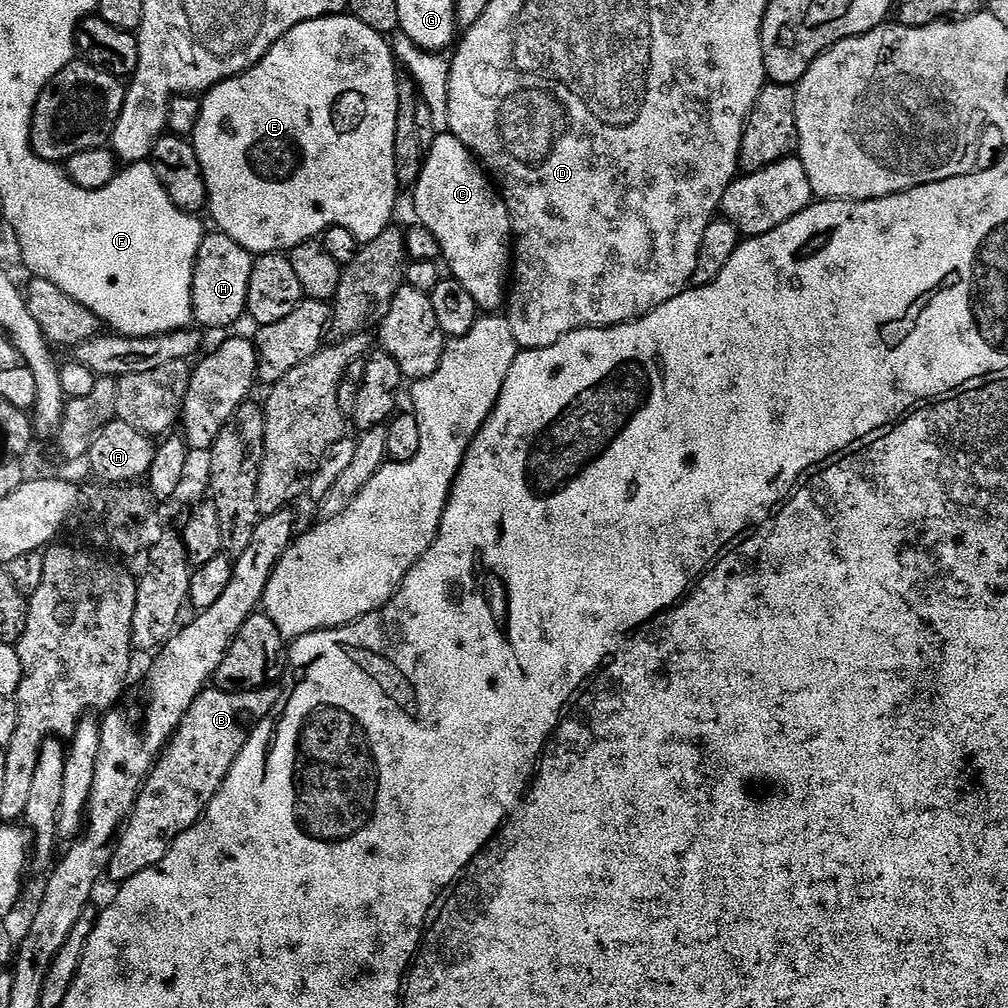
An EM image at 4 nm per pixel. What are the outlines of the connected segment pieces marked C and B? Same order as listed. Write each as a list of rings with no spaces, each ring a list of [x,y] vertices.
[[[437,135],[433,145],[427,148],[423,161],[420,177],[414,186],[415,219],[426,225],[434,238],[438,238],[443,263],[448,263],[448,268],[452,271],[449,272],[451,279],[466,286],[466,291],[470,293],[470,298],[474,298],[477,308],[488,314],[499,313],[506,304],[506,293],[510,288],[510,261],[514,256],[512,219],[504,197],[494,187],[493,181],[486,175],[472,151],[454,135]]]
[[[209,686],[202,694],[198,694],[186,718],[182,718],[171,742],[153,766],[148,781],[140,790],[132,816],[124,825],[114,854],[110,858],[110,866],[106,873],[109,881],[116,880],[117,885],[122,885],[134,878],[134,874],[142,874],[142,870],[157,867],[166,858],[173,842],[200,821],[210,802],[218,794],[222,782],[230,774],[252,729],[276,708],[282,695],[281,689],[278,689],[279,687],[269,686],[257,688],[255,692],[221,692],[219,688]]]

